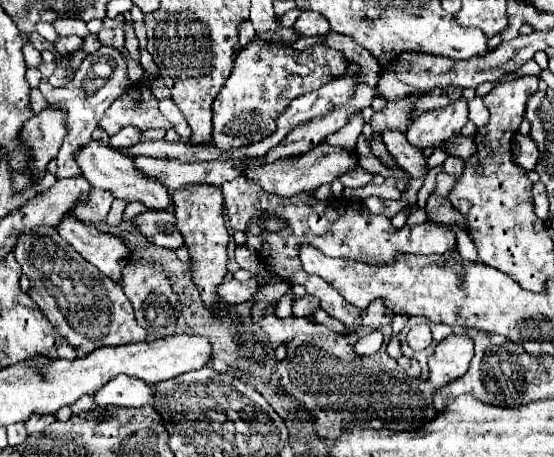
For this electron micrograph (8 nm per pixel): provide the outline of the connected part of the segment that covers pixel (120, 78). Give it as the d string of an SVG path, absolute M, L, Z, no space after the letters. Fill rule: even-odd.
M102 46L92 56L86 56L84 62L80 64L78 72L74 74L74 80L68 82L68 86L58 88L54 92L54 86L50 86L48 81L40 82L38 90L48 98L48 102L64 104L68 108L68 118L66 118L68 132L66 132L64 144L58 150L58 156L56 156L56 162L58 162L56 178L74 178L74 176L80 174L80 168L74 162L74 150L80 150L82 146L86 146L86 142L90 142L90 136L96 130L98 120L104 116L106 108L110 108L110 104L122 92L126 92L128 86L130 86L130 80L128 80L128 72L126 72L126 60L122 58L120 52L116 52L108 46Z

